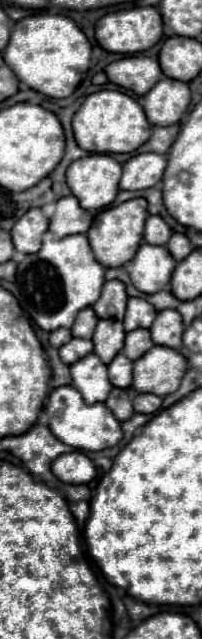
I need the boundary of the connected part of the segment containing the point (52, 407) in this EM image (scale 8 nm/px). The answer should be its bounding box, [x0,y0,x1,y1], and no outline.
[46,386,122,450]

